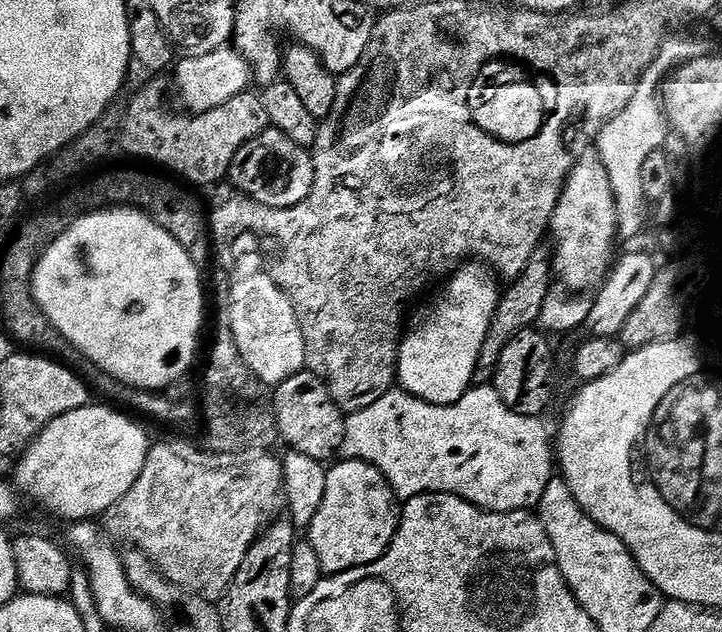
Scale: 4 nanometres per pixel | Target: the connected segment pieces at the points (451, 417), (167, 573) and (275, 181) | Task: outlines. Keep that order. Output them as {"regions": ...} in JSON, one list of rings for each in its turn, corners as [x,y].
{"regions":[[[[473,386],[461,400],[453,404],[428,404],[425,400],[419,400],[418,397],[411,396],[406,391],[393,390],[378,398],[378,402],[351,413],[345,419],[344,441],[340,443],[340,452],[349,460],[364,460],[374,465],[388,479],[388,485],[391,486],[393,493],[404,502],[411,496],[421,496],[427,492],[449,492],[452,496],[460,496],[475,508],[486,512],[523,512],[539,505],[546,486],[554,478],[554,452],[550,447],[550,432],[548,436],[547,430],[544,429],[544,422],[539,416],[523,416],[510,410],[492,386]]],[[[188,440],[153,443],[142,473],[138,474],[138,482],[134,482],[134,486],[130,486],[127,494],[107,513],[107,531],[144,552],[170,582],[206,600],[218,602],[228,593],[248,547],[273,519],[276,499],[281,499],[284,487],[284,465],[263,445],[225,456],[201,448]]],[[[269,127],[267,132],[258,134],[236,154],[228,166],[227,179],[231,187],[249,196],[255,204],[271,208],[293,208],[305,200],[314,186],[316,162],[313,153],[305,145],[295,144],[277,128]]]]}

